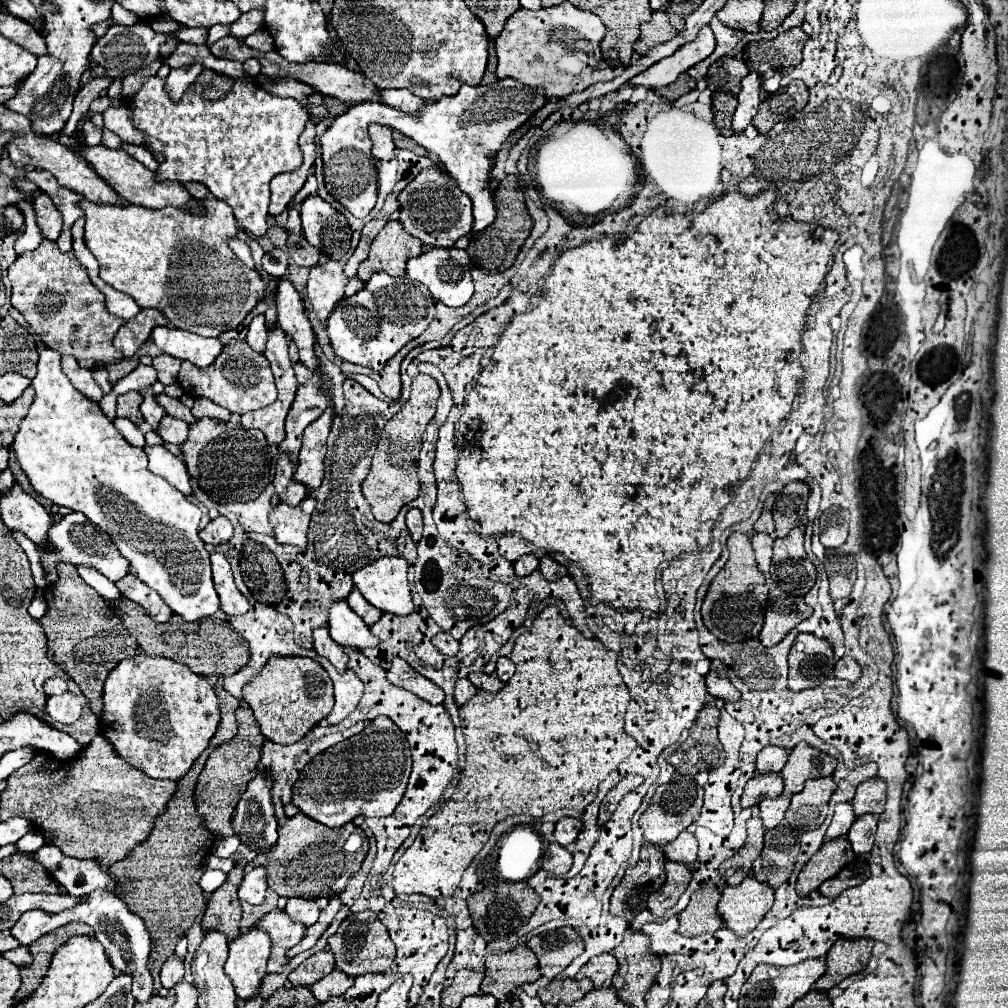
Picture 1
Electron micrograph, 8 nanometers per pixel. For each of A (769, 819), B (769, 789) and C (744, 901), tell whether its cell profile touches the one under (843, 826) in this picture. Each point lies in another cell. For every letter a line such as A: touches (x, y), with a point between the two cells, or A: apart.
A: apart
B: apart
C: apart

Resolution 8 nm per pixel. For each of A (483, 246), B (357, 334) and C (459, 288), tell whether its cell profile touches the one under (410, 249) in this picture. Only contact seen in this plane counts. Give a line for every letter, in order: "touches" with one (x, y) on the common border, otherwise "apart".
A: apart
B: touches (386, 273)
C: touches (409, 259)

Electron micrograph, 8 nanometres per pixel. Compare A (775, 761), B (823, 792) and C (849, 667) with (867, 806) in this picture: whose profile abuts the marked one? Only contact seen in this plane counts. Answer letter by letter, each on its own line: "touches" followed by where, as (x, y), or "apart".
A: apart
B: apart
C: apart

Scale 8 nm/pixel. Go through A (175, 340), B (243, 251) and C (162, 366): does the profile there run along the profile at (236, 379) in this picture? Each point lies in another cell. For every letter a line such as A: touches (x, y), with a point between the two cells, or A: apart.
A: touches (207, 365)
B: apart
C: touches (178, 371)

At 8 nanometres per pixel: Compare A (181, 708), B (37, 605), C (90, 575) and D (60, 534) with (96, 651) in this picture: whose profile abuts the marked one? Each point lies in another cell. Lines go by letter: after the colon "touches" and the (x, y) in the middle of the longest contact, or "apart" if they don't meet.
A: touches (106, 678)
B: touches (45, 605)
C: touches (91, 587)
D: touches (57, 571)

